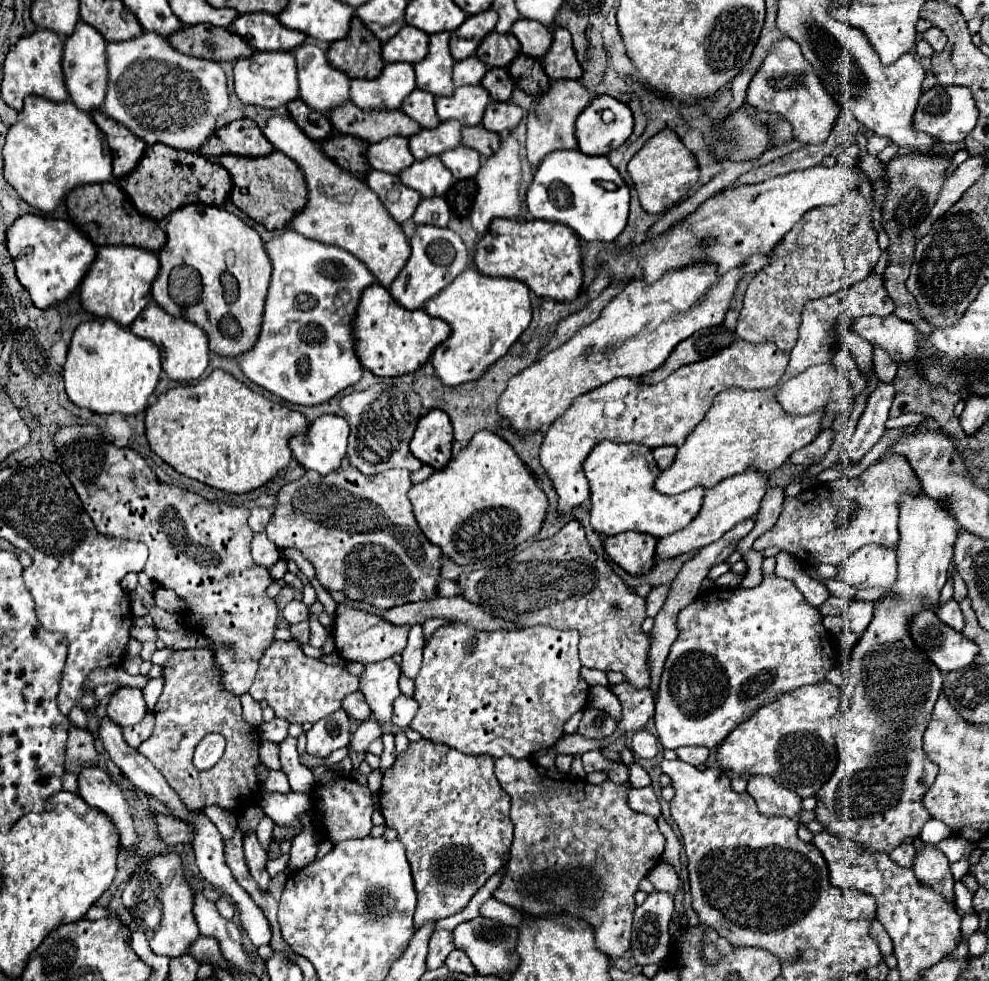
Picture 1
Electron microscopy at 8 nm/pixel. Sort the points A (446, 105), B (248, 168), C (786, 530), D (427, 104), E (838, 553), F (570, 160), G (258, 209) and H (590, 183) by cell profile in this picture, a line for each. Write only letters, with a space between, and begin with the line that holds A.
A
B G
C E
D
F H

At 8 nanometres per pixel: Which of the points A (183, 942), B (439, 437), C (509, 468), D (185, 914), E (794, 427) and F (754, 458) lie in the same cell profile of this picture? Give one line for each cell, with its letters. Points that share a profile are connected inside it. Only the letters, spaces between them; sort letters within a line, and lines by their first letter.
A D
B
C
E F

